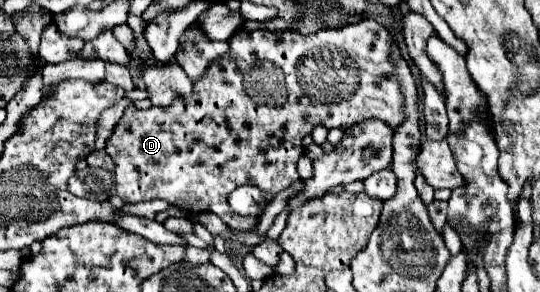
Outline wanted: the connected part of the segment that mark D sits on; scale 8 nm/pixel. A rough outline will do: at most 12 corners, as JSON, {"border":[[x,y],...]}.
{"border":[[242,31],[190,101],[128,107],[116,195],[216,213],[316,125],[404,97],[390,31]]}

